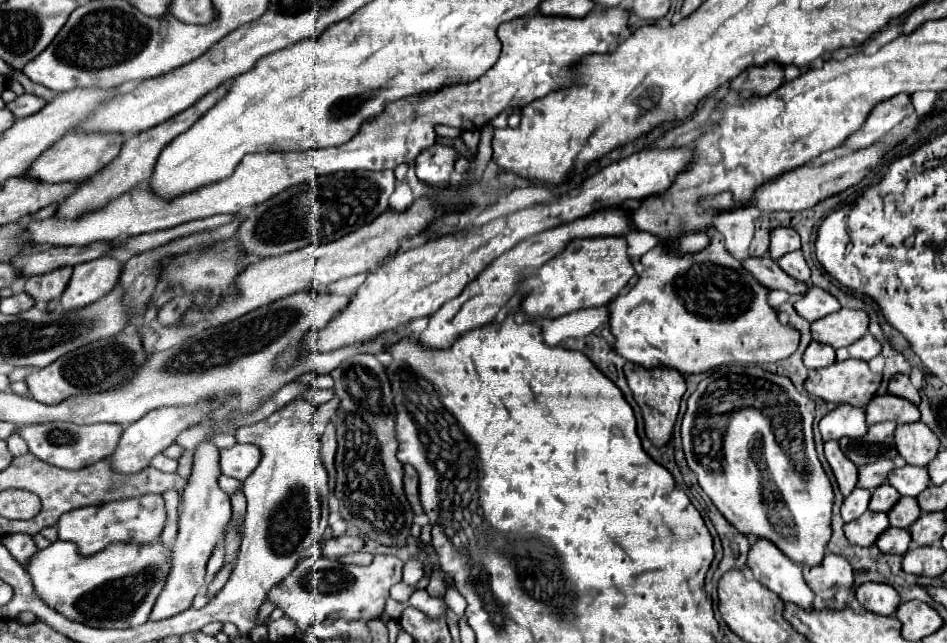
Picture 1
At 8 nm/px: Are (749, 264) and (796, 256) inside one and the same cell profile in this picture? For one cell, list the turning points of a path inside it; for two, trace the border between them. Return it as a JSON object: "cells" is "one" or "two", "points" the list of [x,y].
{"cells":"two","points":[[777,260],[778,265],[790,277],[793,277],[798,281],[810,283]]}

